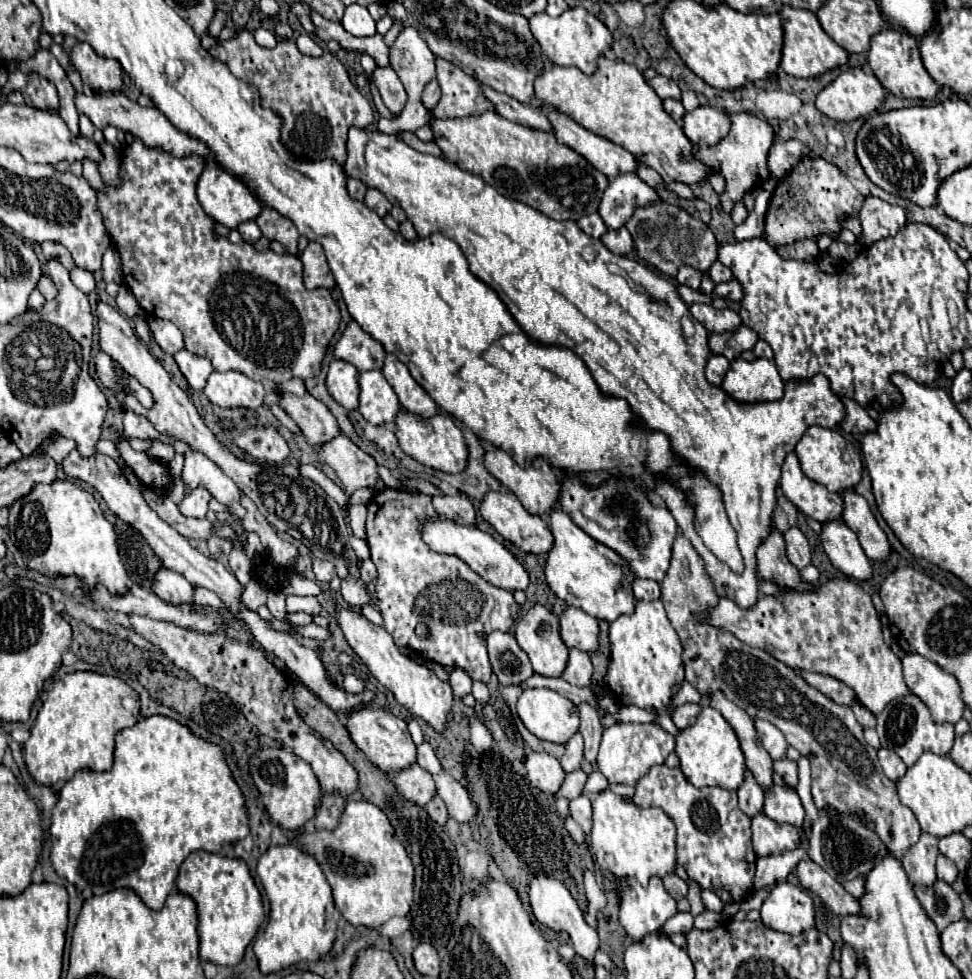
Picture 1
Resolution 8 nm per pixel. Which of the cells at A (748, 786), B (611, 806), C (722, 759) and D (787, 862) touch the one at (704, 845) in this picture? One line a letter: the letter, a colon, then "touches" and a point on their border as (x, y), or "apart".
A: touches (740, 808)
B: touches (666, 815)
C: touches (703, 787)
D: touches (754, 873)

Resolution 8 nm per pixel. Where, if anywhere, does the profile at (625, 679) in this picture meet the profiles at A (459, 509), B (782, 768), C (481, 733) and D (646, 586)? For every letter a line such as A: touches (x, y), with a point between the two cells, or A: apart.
A: apart
B: apart
C: apart
D: touches (648, 600)

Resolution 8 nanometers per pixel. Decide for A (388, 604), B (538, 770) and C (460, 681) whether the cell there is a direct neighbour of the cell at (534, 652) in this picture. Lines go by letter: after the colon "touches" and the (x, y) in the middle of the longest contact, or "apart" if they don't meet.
A: touches (517, 620)
B: apart
C: apart

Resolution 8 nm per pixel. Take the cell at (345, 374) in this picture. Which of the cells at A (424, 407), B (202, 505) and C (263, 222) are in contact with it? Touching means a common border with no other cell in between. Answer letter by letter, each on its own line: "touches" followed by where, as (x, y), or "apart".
A: apart
B: apart
C: apart

